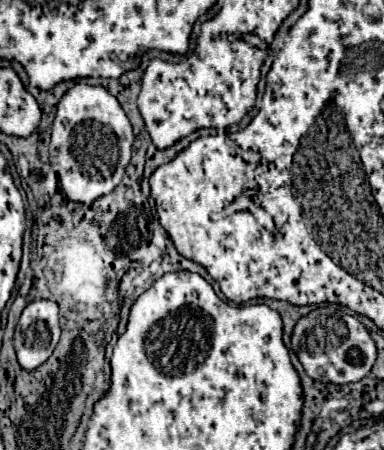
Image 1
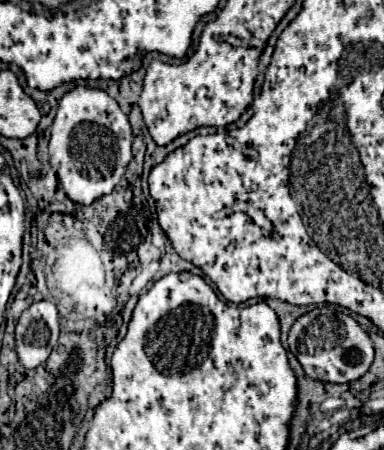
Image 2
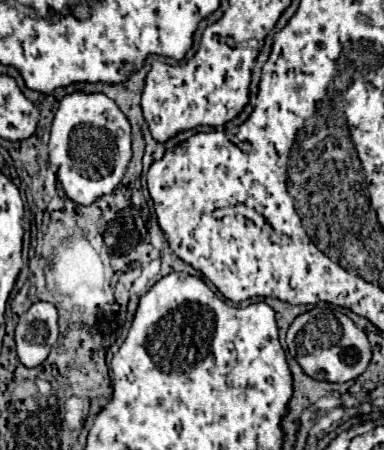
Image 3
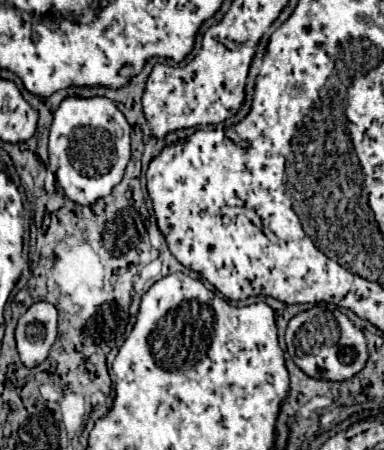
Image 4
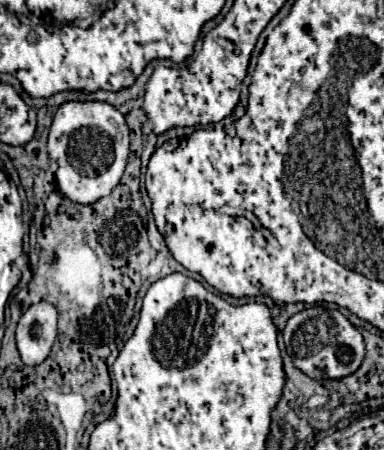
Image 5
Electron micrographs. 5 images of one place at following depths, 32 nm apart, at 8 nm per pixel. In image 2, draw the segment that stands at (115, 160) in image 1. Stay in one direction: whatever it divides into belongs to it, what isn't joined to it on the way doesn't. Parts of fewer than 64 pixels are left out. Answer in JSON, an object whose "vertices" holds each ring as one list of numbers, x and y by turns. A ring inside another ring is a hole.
{"vertices":[[76,86,72,88,68,94,62,96,60,104,58,104,58,112,52,124,52,138,50,138,50,166,52,170,56,170,58,182,62,184,66,196,72,202,78,204,92,204,96,198,110,194,122,180,126,166,132,158,130,146,132,146,132,128,130,122,126,118,126,114,122,112,122,108,118,106,118,102,108,96,102,88,88,88,88,86]]}

